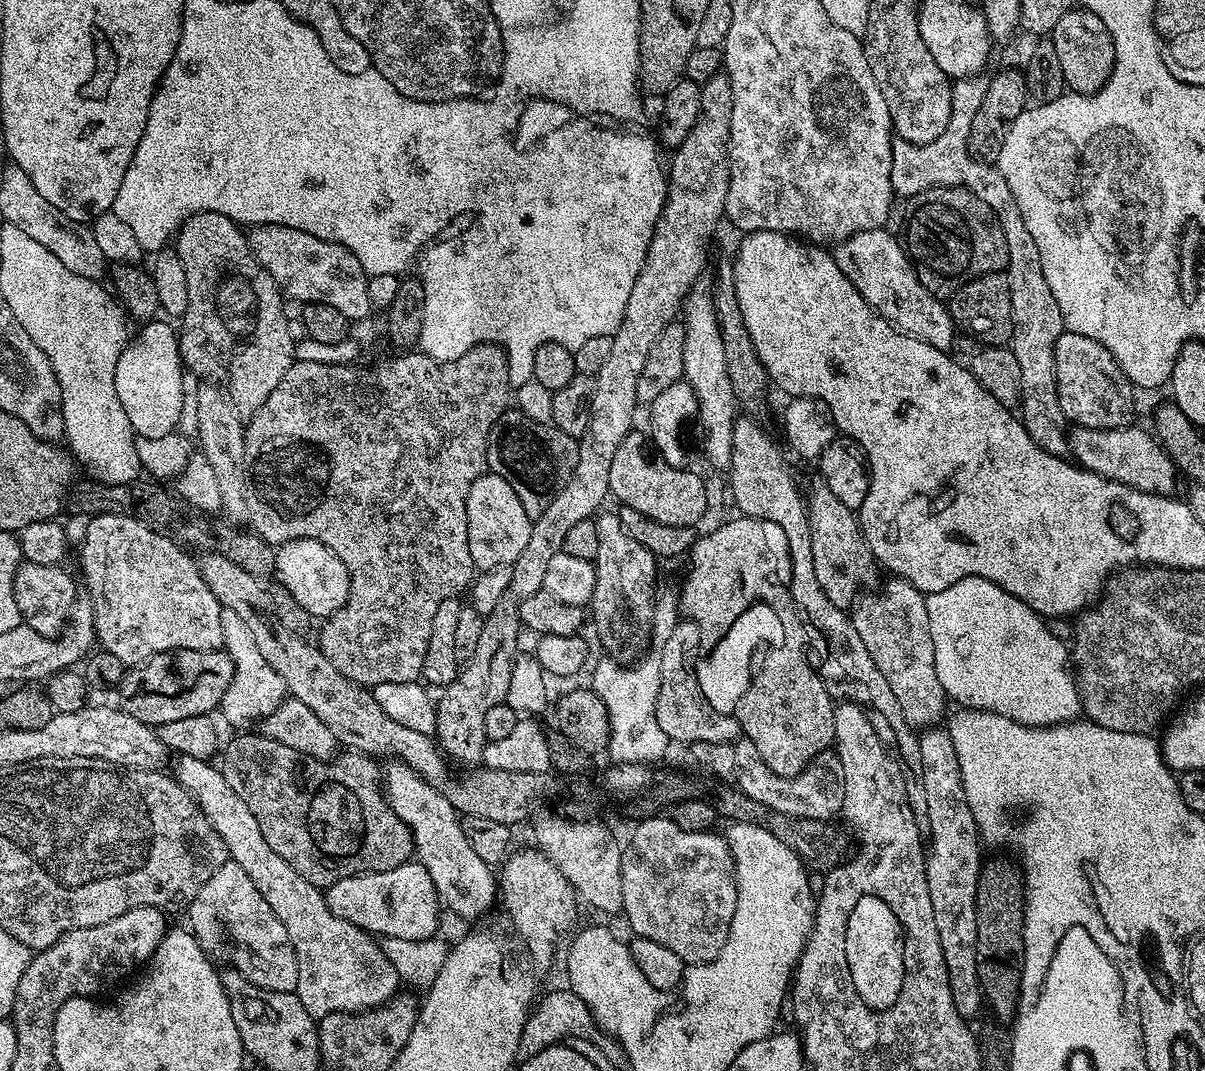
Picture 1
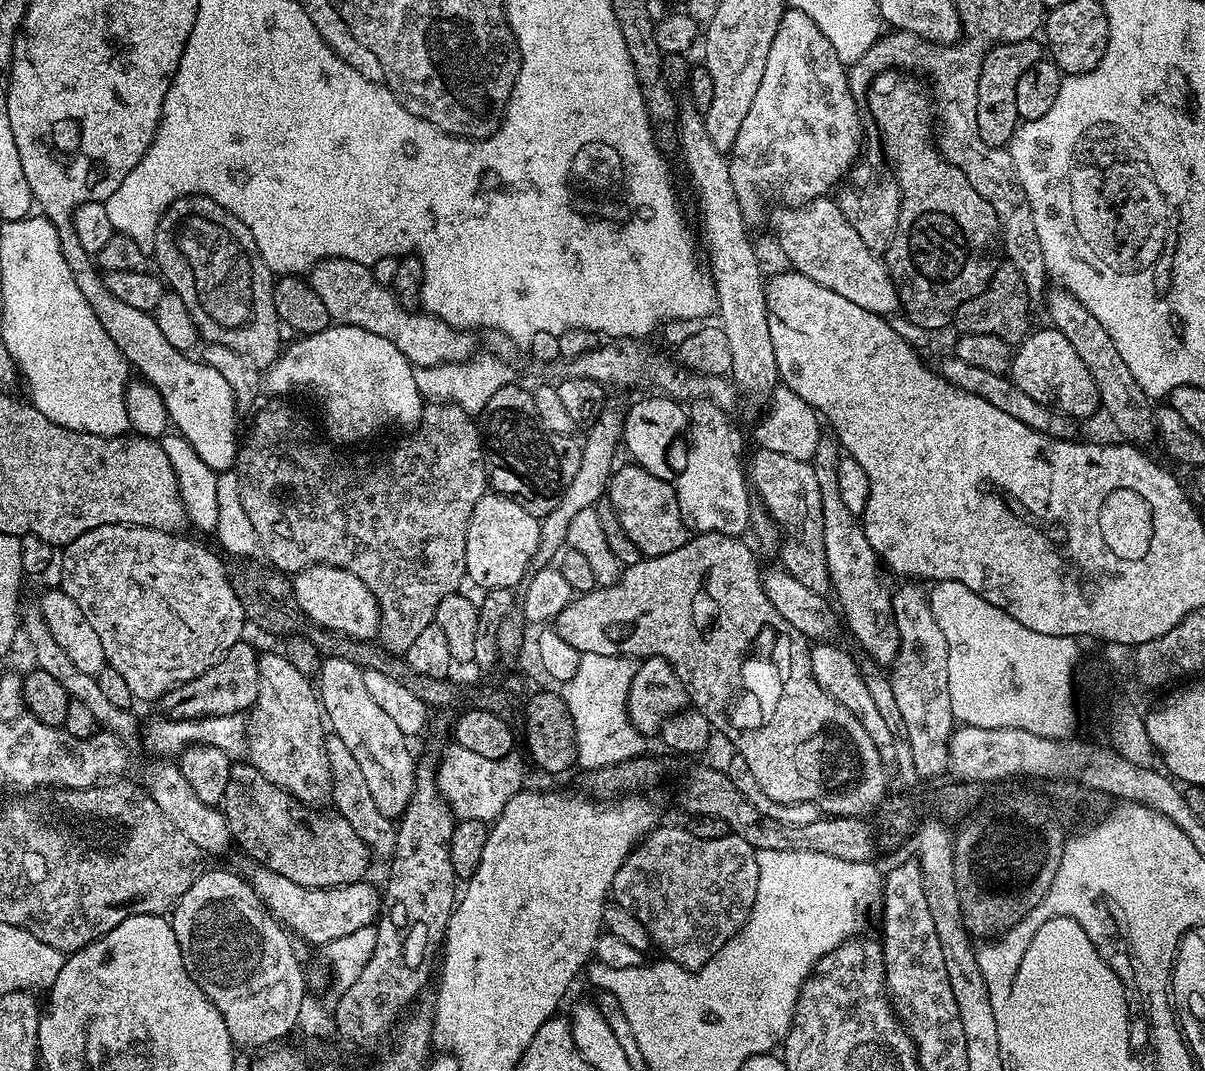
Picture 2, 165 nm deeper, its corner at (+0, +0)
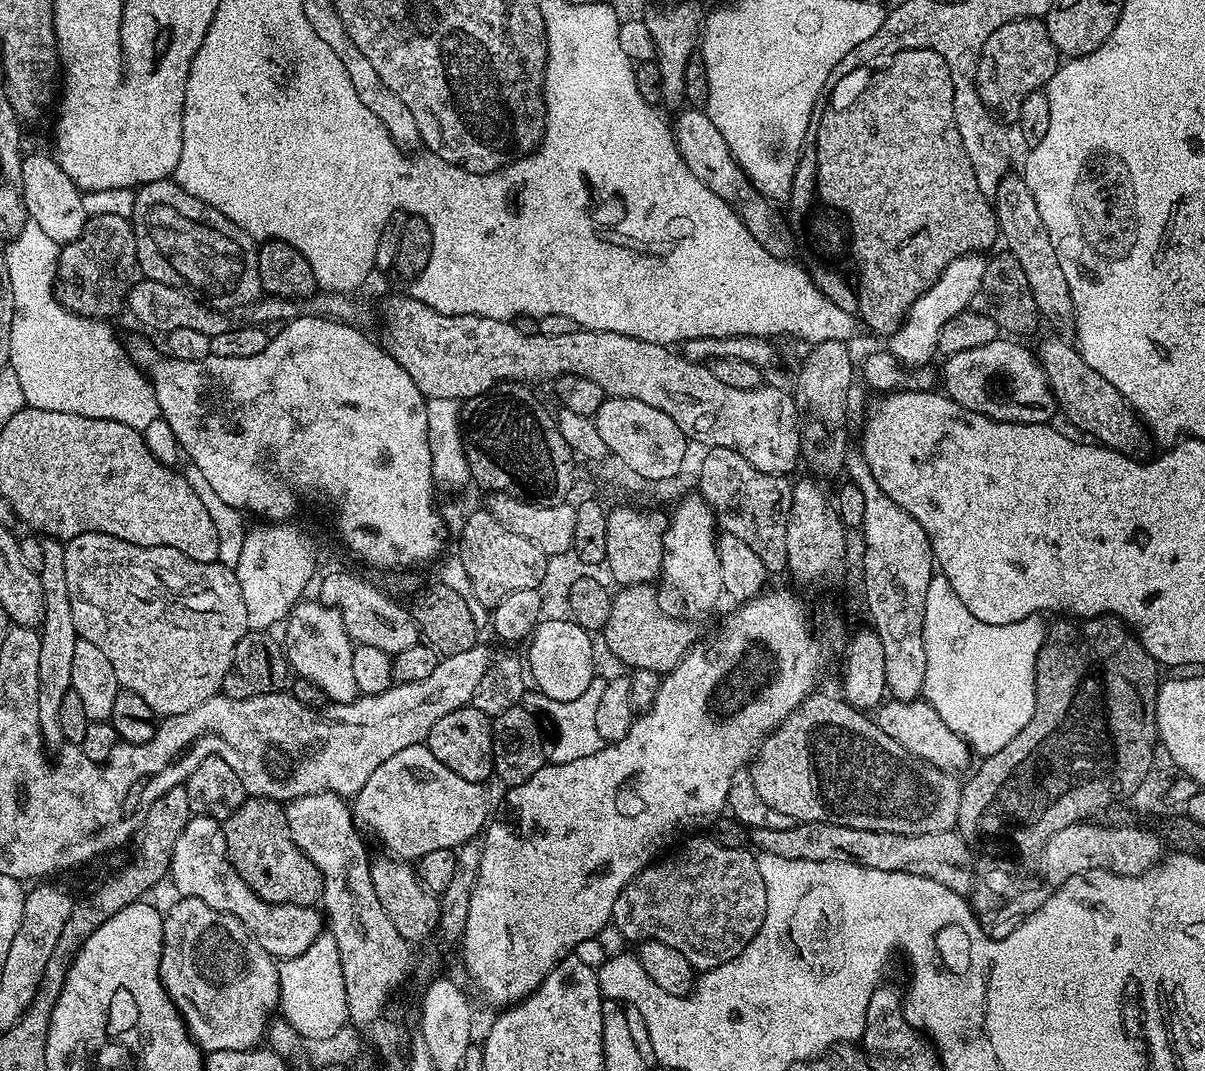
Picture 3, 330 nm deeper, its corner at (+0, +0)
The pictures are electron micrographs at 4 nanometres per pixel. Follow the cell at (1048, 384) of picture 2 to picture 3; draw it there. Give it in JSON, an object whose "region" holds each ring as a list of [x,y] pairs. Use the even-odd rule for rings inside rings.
{"region":[[[1019,339],[986,342],[986,346],[962,350],[943,362],[943,391],[966,410],[1011,424],[1046,424],[1053,419],[1052,415],[1057,415],[1056,399],[1040,365],[1039,355]]]}

